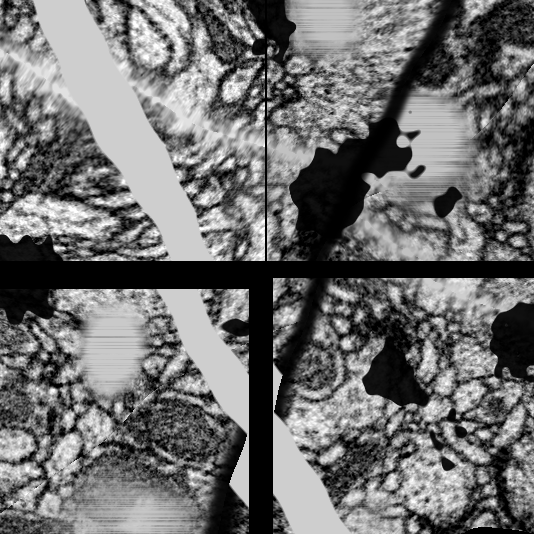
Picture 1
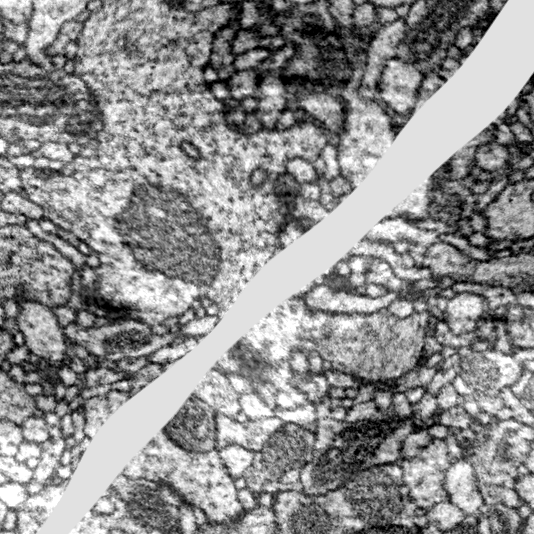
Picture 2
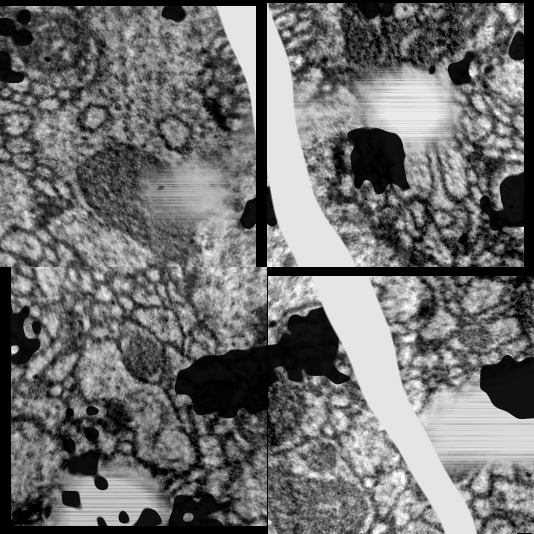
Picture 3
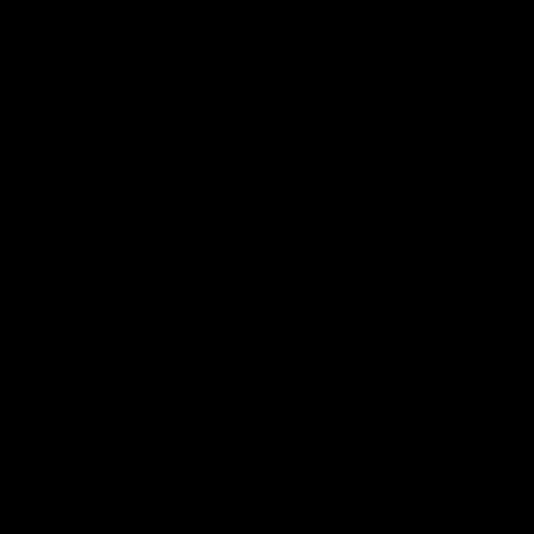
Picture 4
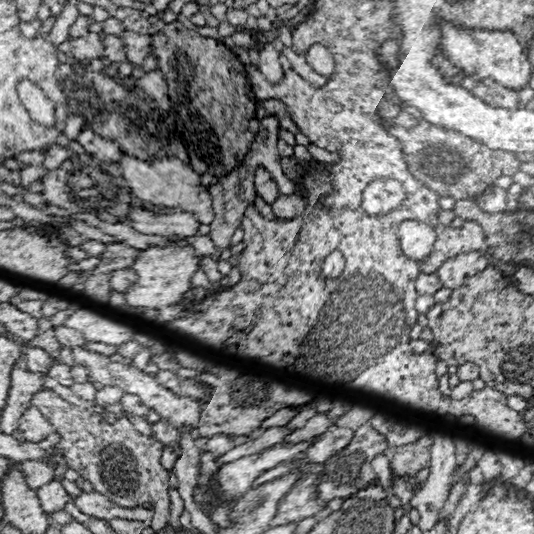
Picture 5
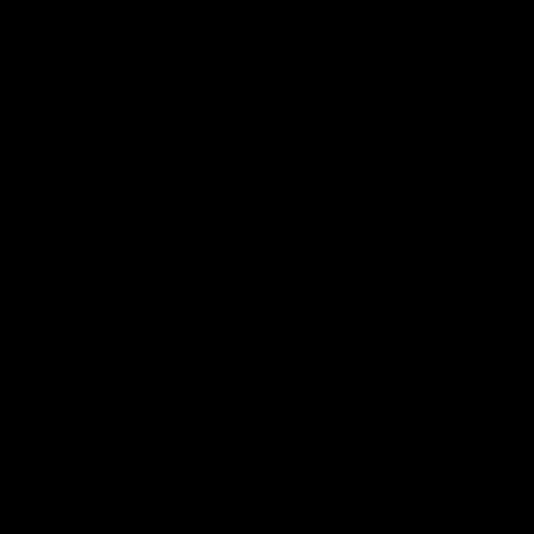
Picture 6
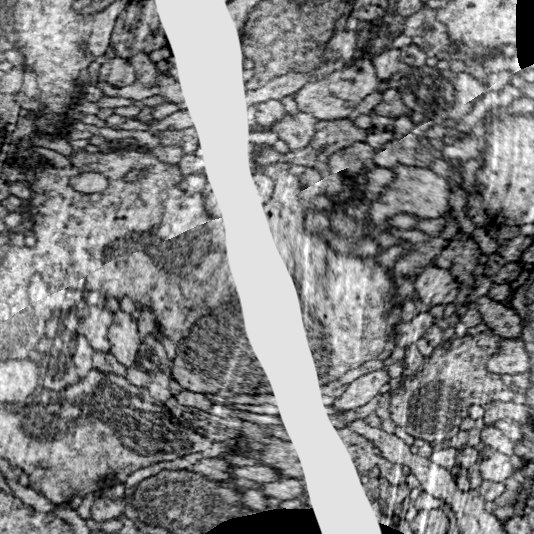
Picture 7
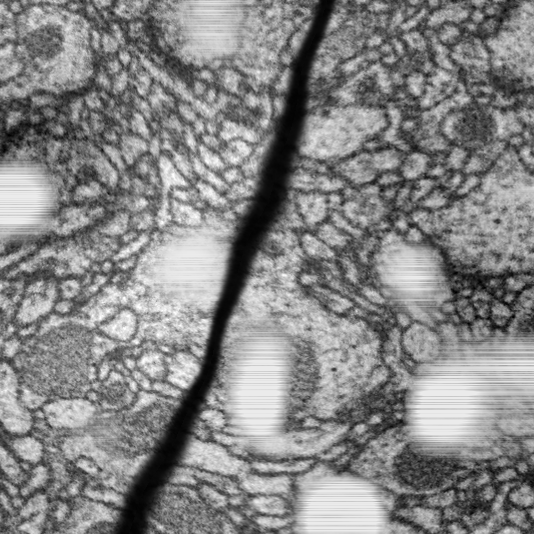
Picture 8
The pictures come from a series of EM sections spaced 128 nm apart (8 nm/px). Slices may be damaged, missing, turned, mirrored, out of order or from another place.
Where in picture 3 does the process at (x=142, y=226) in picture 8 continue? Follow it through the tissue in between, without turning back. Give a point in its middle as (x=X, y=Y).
(x=19, y=145)

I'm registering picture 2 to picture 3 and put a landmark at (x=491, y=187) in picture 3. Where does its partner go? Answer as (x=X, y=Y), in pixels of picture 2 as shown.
(x=497, y=210)

